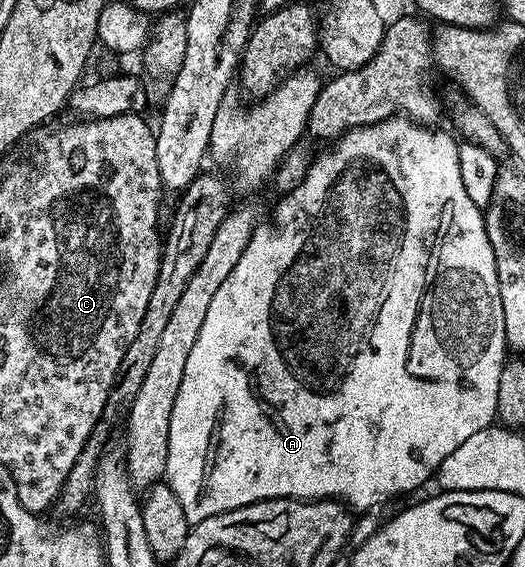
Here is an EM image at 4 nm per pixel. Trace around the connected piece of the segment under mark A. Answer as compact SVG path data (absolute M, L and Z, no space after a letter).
M396 115L385 119L376 125L366 125L360 129L350 129L338 141L330 146L328 153L314 158L307 174L303 176L297 188L290 193L282 194L275 205L275 214L271 221L264 220L256 224L253 235L249 239L249 247L245 247L245 255L237 259L237 267L229 271L229 279L221 283L217 295L209 303L209 312L205 314L205 323L201 326L201 335L197 335L197 343L193 343L193 351L189 351L189 360L185 362L185 373L181 379L181 387L177 391L177 399L173 403L173 415L169 419L169 445L167 447L166 484L181 499L181 507L185 511L185 519L191 524L201 523L201 519L209 519L213 515L221 515L225 511L233 511L237 507L252 505L258 501L268 501L278 497L294 497L305 501L316 499L338 499L344 505L355 511L375 511L378 505L399 497L402 493L411 493L419 489L427 480L429 482L436 476L441 463L469 435L490 426L496 420L497 411L497 383L501 380L501 367L508 360L509 350L505 339L505 311L501 311L501 291L497 283L497 263L493 259L493 247L489 243L489 235L485 231L483 222L484 210L473 200L469 199L464 184L461 183L461 170L458 162L458 149L455 140L447 133L442 133L439 127L428 127L418 124L410 117Z

